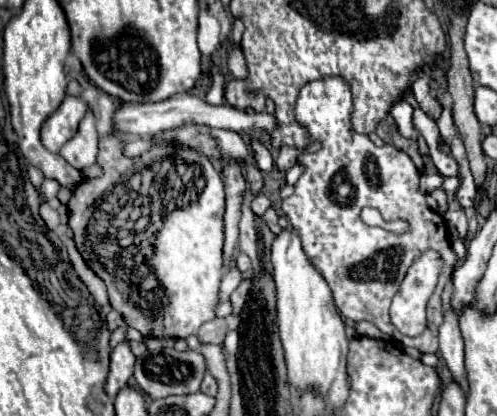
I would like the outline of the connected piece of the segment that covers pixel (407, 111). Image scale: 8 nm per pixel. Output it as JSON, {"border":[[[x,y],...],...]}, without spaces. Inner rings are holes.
{"border":[[[397,102],[391,108],[391,116],[393,116],[393,122],[395,122],[397,132],[403,138],[415,138],[417,130],[413,126],[413,106],[409,102]]]}

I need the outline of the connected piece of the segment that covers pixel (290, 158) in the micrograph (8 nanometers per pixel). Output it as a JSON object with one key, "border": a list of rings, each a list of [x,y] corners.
{"border":[[[281,146],[279,148],[279,156],[275,158],[275,166],[279,172],[287,172],[289,168],[293,168],[297,164],[297,156],[301,154],[301,150],[297,150],[295,146]]]}

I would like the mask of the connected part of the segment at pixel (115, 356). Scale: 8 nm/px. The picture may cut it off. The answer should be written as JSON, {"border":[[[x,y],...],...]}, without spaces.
{"border":[[[121,342],[111,352],[111,370],[105,382],[105,392],[109,396],[115,396],[121,388],[127,386],[129,378],[133,376],[135,366],[135,354],[131,352],[129,342]]]}

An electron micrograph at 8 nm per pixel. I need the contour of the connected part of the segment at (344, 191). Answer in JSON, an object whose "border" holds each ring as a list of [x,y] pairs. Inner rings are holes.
{"border":[[[341,78],[317,80],[317,82],[311,82],[311,84],[301,88],[299,100],[295,104],[297,120],[303,126],[307,126],[311,142],[321,142],[323,148],[315,154],[305,152],[305,154],[299,156],[299,162],[305,166],[305,174],[295,184],[295,194],[283,200],[283,212],[289,218],[291,226],[299,232],[309,260],[313,262],[313,266],[323,274],[323,278],[331,286],[335,304],[337,304],[339,312],[343,316],[347,316],[347,320],[351,320],[351,322],[361,322],[361,320],[373,322],[381,332],[395,338],[403,346],[411,346],[411,348],[417,348],[419,352],[433,352],[435,354],[439,350],[439,344],[437,344],[439,332],[437,330],[439,330],[439,324],[441,324],[441,292],[443,292],[443,286],[449,280],[451,270],[457,262],[457,256],[451,250],[451,244],[449,244],[449,238],[447,238],[447,224],[445,224],[441,214],[433,212],[427,206],[425,194],[419,190],[419,170],[415,168],[413,160],[405,152],[397,150],[391,144],[377,148],[373,142],[369,142],[369,138],[365,134],[353,132],[351,122],[349,122],[351,108],[353,108],[351,106],[351,90]],[[365,206],[377,208],[387,222],[405,220],[409,224],[409,230],[405,234],[391,234],[389,230],[371,228],[371,226],[359,222],[359,212]],[[427,248],[433,248],[441,254],[441,258],[445,260],[445,268],[443,268],[443,274],[439,278],[435,296],[431,296],[431,300],[429,300],[429,326],[427,326],[427,330],[417,338],[409,338],[409,336],[401,336],[399,330],[391,324],[389,306],[391,306],[391,300],[393,300],[407,268],[411,266],[415,256],[425,252]]]}

